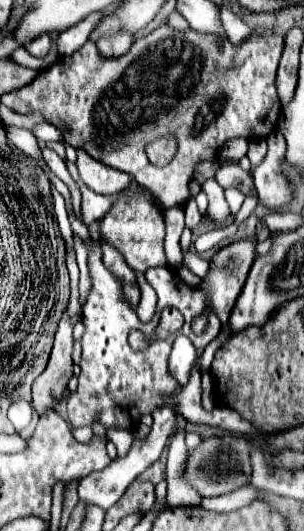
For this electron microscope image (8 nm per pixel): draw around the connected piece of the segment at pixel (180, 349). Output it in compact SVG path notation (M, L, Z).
M179 334L175 338L175 342L173 342L173 350L171 350L171 356L169 356L169 364L179 364L179 372L173 372L173 374L177 376L177 380L179 380L181 386L187 384L189 374L191 374L191 368L193 368L197 356L199 354L197 354L197 348L193 346L193 342L187 336Z

